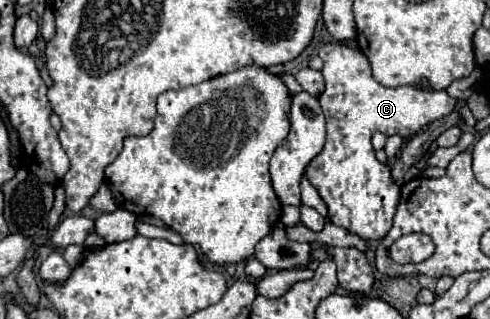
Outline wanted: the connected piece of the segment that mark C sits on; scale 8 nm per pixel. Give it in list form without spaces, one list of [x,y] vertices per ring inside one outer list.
[[[327,43],[319,49],[319,57],[323,59],[323,77],[325,77],[325,91],[319,95],[321,109],[329,115],[327,119],[327,141],[323,151],[313,157],[307,165],[305,175],[311,185],[317,189],[321,199],[327,205],[327,213],[331,223],[345,227],[349,233],[359,235],[361,239],[383,239],[393,223],[395,207],[399,201],[399,187],[391,179],[389,165],[383,165],[375,157],[375,149],[371,145],[371,137],[375,131],[384,134],[399,135],[411,138],[419,133],[427,123],[449,115],[455,109],[455,99],[449,97],[445,91],[431,89],[429,81],[421,79],[417,85],[403,85],[403,87],[383,87],[371,77],[371,65],[367,57],[359,49],[349,49],[339,43]]]

